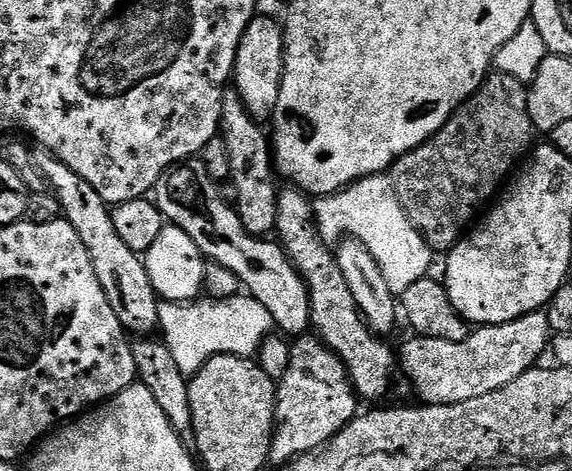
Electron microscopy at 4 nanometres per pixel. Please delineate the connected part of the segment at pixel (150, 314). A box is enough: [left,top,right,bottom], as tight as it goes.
[37,151,162,338]

